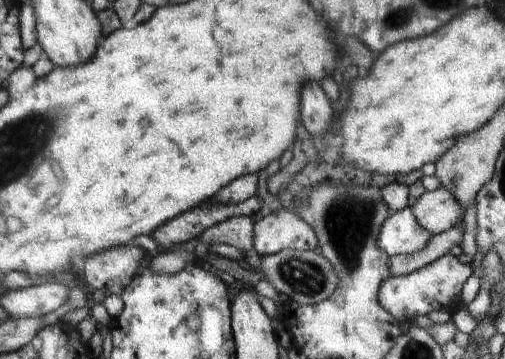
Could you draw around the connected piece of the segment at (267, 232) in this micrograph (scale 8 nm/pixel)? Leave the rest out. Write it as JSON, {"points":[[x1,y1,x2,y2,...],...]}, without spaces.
{"points":[[283,204,253,224,252,249,260,256,275,254,284,248,308,251,317,246,312,228]]}

